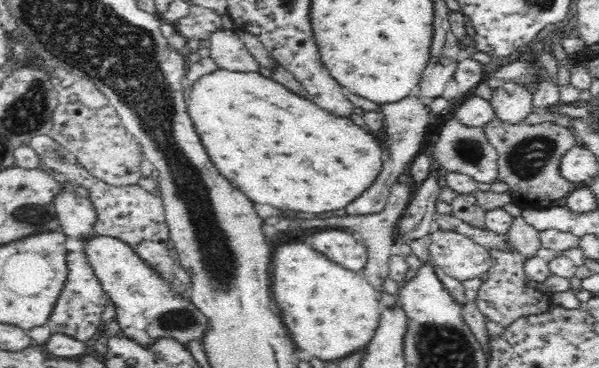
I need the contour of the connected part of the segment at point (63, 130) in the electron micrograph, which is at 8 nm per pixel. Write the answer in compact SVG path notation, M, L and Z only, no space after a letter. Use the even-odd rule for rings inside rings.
M60 100L53 111L53 128L49 135L75 153L77 160L99 180L115 186L137 184L142 177L142 151L134 136L123 126L116 110L109 104L100 110L87 110L83 102Z

